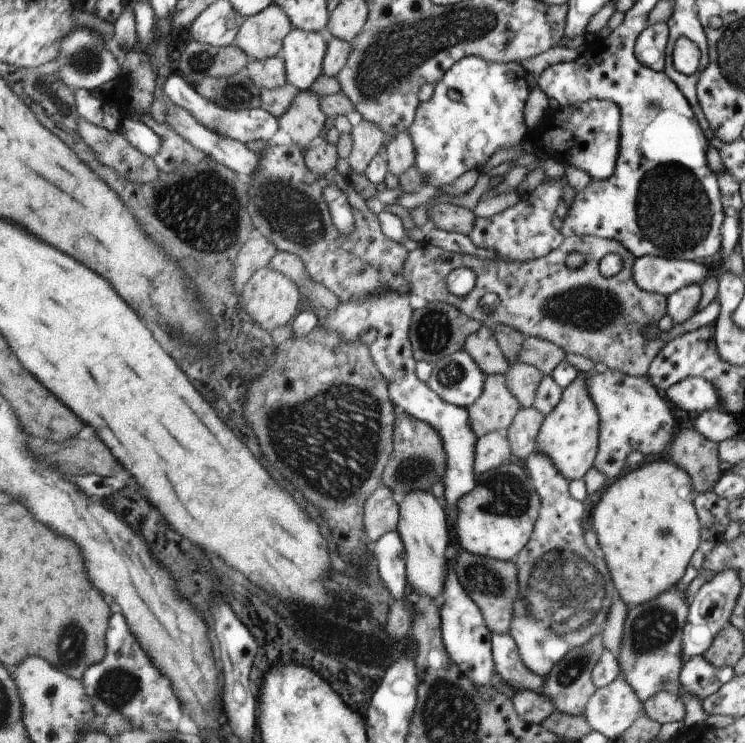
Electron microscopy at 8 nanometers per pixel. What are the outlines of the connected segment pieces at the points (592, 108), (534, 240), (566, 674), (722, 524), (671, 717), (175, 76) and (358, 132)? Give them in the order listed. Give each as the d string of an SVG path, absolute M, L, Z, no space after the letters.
M591 99L569 107L552 110L543 114L545 125L535 135L537 146L543 154L563 162L566 167L575 168L591 179L607 179L611 176L619 148L620 112L613 101Z
M554 180L543 184L523 196L509 208L499 211L489 218L476 217L472 231L469 232L469 240L477 248L489 248L504 261L530 261L548 255L555 251L564 240L564 236L551 226L551 217L555 216L555 208L561 200L560 180Z
M595 633L585 644L569 649L567 656L548 672L542 693L552 700L555 711L570 715L582 714L589 697L597 689L590 679L591 669L596 665L604 650L601 645L601 633Z
M714 492L697 493L693 506L698 518L700 541L697 548L691 554L691 558L685 566L681 578L677 581L675 588L685 592L689 582L701 572L702 564L707 553L712 551L725 532L729 524L727 512L728 501L719 498Z
M659 691L655 696L642 702L643 713L660 725L663 723L683 723L687 711L681 696L667 691Z
M172 72L163 84L162 90L168 96L169 102L187 109L201 124L208 126L220 136L226 136L232 139L237 139L241 142L255 142L255 140L267 140L273 136L273 132L278 129L277 119L273 118L261 106L252 109L230 109L221 107L215 101L204 98L204 96L192 85L182 74Z
M361 118L351 126L350 135L352 145L349 156L346 158L348 166L353 172L363 174L367 163L377 152L381 152L383 145L388 140L385 134L376 124Z

